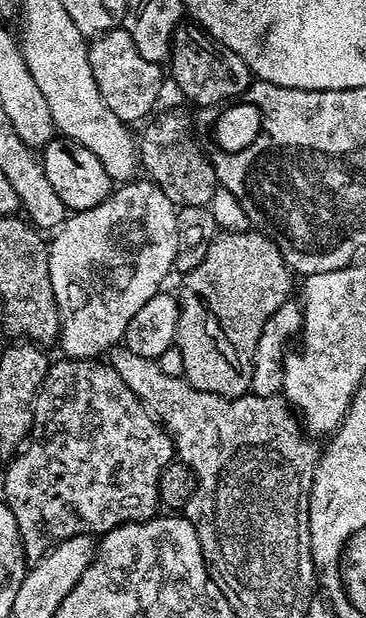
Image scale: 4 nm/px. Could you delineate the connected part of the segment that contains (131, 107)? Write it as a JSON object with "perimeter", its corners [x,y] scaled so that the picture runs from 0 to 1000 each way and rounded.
{"perimeter":[[[333,42],[257,58],[246,65],[238,86],[243,112],[254,112],[254,131],[265,131],[265,144],[276,157],[287,157],[287,170],[298,170],[309,183],[320,183],[333,199],[369,202],[377,193],[399,194],[426,178],[423,165],[434,160],[445,128],[451,134],[448,110],[432,102],[396,99],[396,92],[374,86],[363,60],[352,60],[352,53],[336,49]]]}

